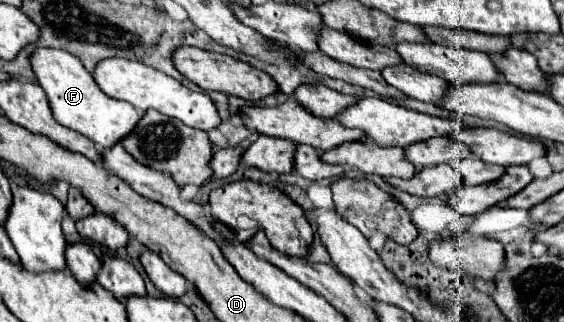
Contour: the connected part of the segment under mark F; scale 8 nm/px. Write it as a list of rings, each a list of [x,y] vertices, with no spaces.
[[[37,49],[31,57],[31,65],[39,85],[49,97],[53,117],[61,125],[95,141],[99,149],[109,149],[111,145],[121,143],[121,139],[129,135],[129,131],[133,131],[133,127],[141,121],[141,115],[143,115],[141,111],[137,111],[133,105],[125,101],[115,101],[107,97],[97,87],[93,75],[71,53],[61,49]]]

